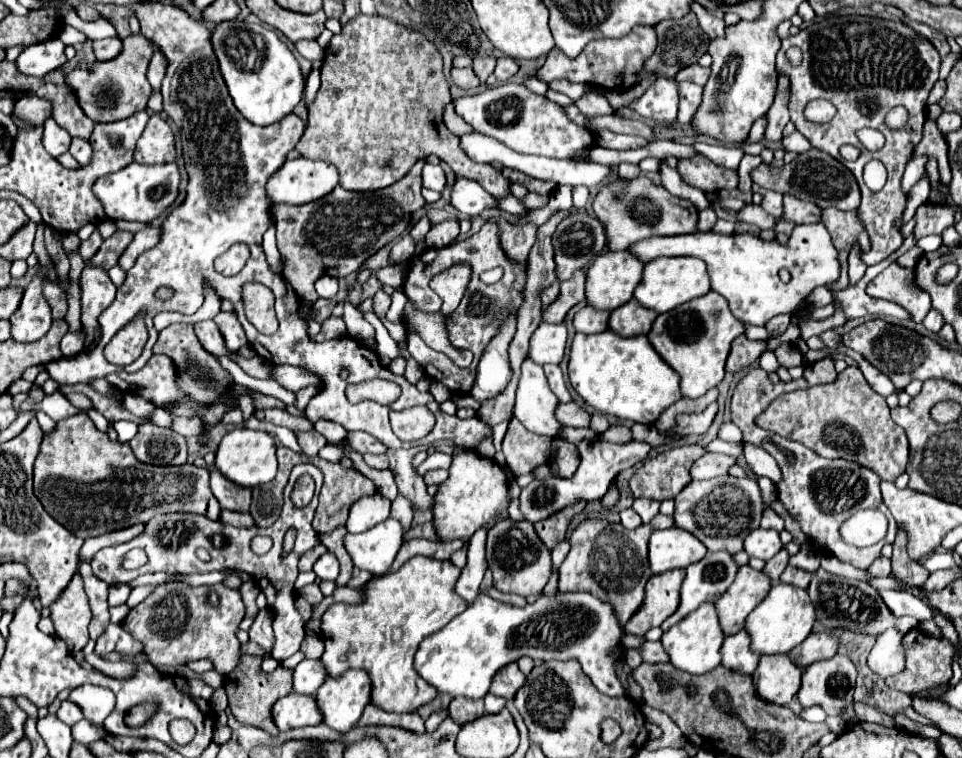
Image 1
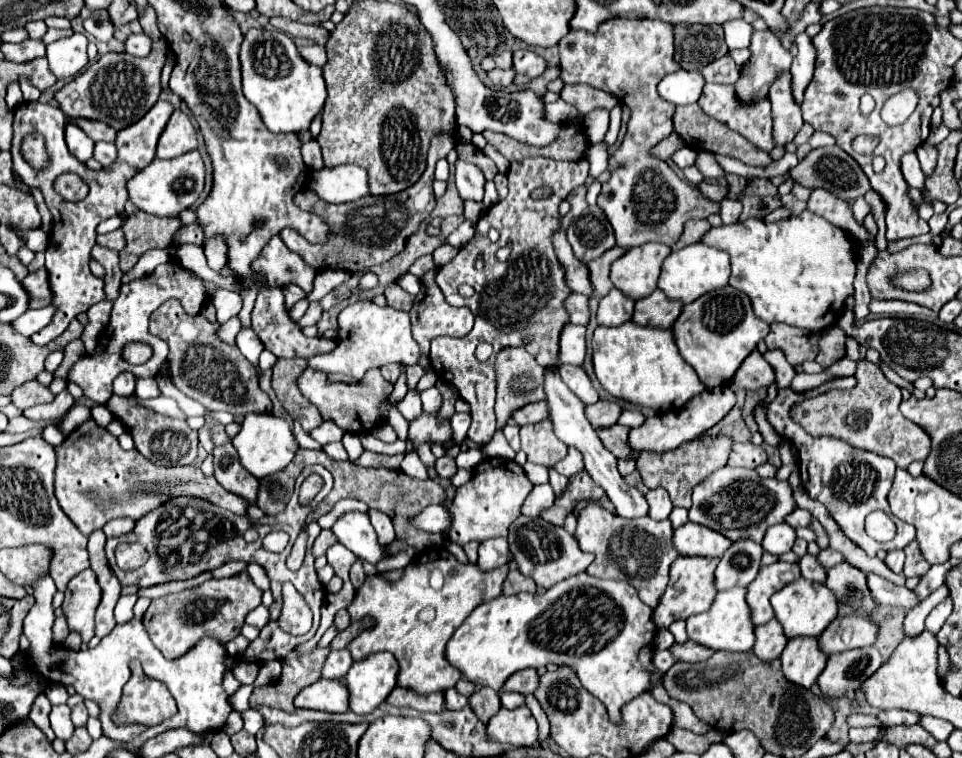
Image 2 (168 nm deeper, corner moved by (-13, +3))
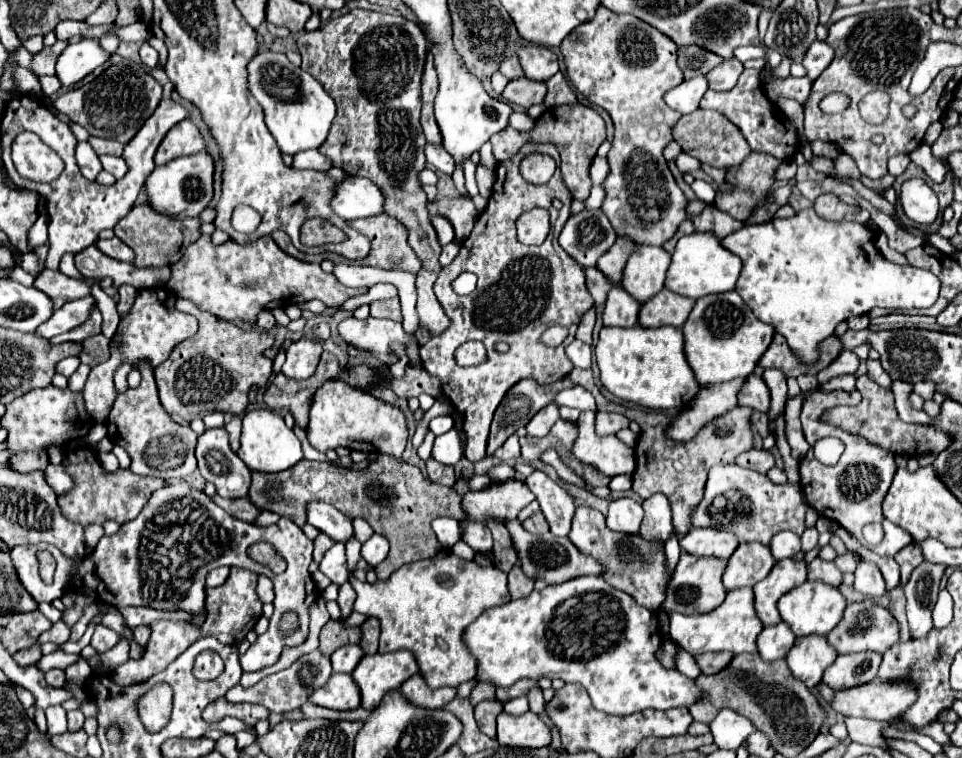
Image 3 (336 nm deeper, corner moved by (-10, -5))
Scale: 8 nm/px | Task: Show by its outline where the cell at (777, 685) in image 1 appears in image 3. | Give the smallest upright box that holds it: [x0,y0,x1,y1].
[786,636,836,690]

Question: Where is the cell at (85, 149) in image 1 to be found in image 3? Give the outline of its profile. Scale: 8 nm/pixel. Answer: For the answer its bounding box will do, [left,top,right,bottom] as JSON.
[100,154,126,178]

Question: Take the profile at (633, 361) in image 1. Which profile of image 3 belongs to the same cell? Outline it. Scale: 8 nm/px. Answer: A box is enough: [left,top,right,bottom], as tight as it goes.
[594,328,700,410]

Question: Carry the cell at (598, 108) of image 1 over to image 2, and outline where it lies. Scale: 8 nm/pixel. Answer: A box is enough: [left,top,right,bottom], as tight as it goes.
[585,110,609,144]

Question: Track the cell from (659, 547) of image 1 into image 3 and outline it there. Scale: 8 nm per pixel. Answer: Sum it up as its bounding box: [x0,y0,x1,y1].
[680,528,738,560]

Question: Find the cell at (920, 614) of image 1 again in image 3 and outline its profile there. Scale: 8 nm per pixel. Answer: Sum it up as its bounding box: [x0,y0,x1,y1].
[854,562,886,596]

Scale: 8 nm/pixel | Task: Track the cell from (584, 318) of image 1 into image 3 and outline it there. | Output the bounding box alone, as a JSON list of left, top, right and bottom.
[602,286,640,328]

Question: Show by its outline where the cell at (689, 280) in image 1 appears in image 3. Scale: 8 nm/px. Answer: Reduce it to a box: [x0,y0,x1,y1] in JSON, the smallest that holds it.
[664,232,742,300]

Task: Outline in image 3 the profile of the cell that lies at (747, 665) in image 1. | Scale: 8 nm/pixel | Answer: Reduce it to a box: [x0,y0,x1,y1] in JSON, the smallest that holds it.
[756,622,796,662]

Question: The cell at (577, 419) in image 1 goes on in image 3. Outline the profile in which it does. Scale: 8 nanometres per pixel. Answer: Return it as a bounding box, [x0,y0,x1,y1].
[596,412,630,436]

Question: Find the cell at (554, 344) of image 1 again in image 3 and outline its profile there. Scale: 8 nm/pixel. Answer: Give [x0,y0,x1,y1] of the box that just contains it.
[566,340,592,368]

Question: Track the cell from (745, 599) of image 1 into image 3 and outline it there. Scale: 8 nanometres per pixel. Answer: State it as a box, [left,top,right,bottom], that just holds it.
[754,560,806,626]

